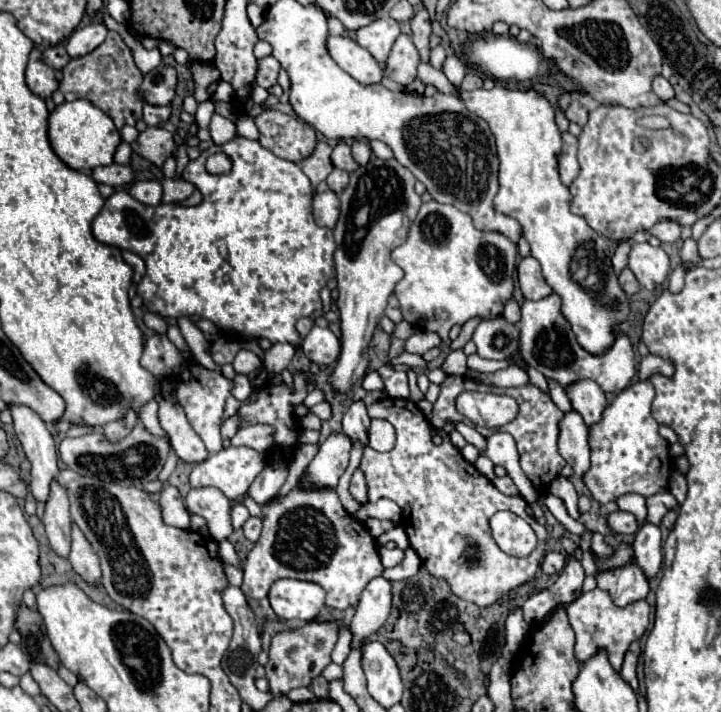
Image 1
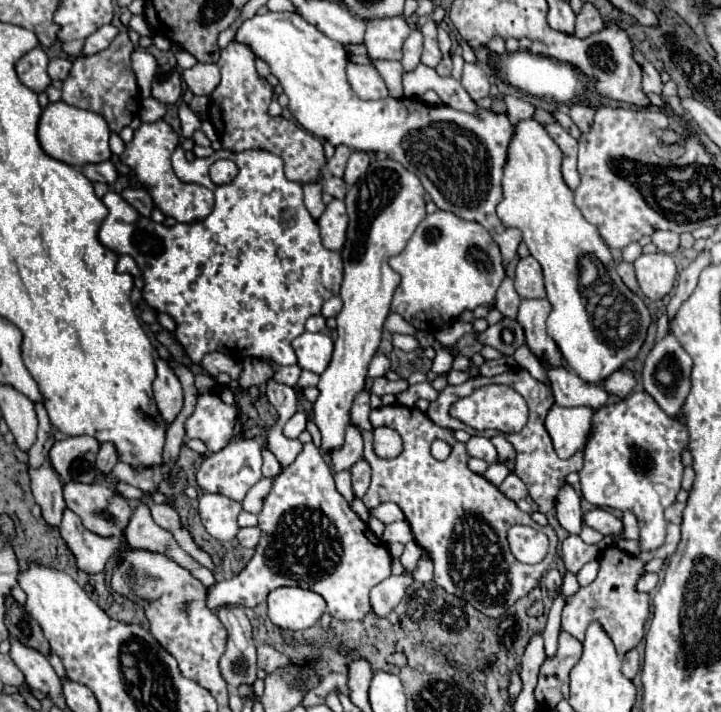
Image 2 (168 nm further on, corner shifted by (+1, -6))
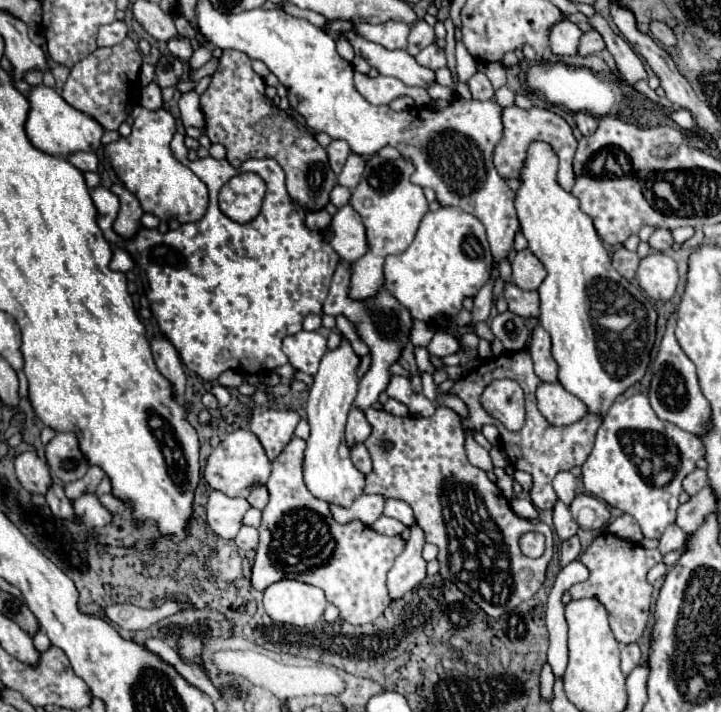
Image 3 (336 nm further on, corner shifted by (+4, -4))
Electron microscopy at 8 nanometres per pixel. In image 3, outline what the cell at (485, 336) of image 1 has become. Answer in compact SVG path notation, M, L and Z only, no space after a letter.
M511 311L499 313L491 321L491 331L495 339L499 339L507 351L521 351L527 339L525 319L519 315L513 315Z

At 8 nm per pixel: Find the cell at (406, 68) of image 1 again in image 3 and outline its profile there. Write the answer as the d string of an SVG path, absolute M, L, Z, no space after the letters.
M419 21L411 27L411 33L409 33L409 45L407 45L407 53L409 55L417 55L423 47L427 47L431 41L435 41L435 33L433 33L433 27L427 25L425 21Z

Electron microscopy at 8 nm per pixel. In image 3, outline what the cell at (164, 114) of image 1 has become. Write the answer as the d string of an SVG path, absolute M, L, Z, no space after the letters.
M149 83L143 91L141 91L141 105L149 111L157 111L163 107L163 97L161 97L161 89L155 83Z

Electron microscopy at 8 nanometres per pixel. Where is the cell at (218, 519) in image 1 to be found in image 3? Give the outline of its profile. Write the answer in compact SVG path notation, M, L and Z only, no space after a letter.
M211 491L207 497L207 525L211 527L213 533L217 533L223 539L233 539L237 535L237 531L241 529L241 519L243 513L249 509L251 505L247 503L247 499L231 499L221 491Z

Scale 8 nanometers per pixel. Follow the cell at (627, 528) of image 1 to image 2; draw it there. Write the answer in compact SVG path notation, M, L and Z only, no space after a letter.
M592 509L584 515L584 523L596 531L600 531L602 535L616 535L622 531L622 521L618 517L614 517L610 511L606 509Z

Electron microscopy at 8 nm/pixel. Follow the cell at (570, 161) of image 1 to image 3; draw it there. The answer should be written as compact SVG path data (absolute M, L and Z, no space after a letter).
M507 107L503 111L503 125L505 125L505 131L503 131L503 141L499 141L499 145L495 147L495 169L501 177L519 177L519 169L523 165L523 157L525 157L525 149L531 141L535 139L543 139L547 143L551 143L551 147L555 149L557 157L559 157L559 185L567 191L571 191L571 187L575 185L575 173L573 173L573 167L571 167L571 161L573 161L573 155L575 155L575 149L577 149L577 139L573 137L571 133L571 127L567 125L565 119L561 119L557 113L553 111L547 111L547 109L539 109L539 107L533 107L529 111L525 109L519 109L519 107Z

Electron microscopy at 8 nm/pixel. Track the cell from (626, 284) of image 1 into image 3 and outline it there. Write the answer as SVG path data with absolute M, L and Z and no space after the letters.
M621 247L621 249L615 251L615 255L613 255L613 267L615 267L627 281L633 281L633 279L635 279L637 265L639 265L637 253L627 251L625 247Z

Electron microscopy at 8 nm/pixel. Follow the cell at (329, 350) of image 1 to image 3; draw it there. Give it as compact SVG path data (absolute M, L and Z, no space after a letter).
M299 331L297 335L283 339L283 351L297 371L315 375L319 361L327 351L327 339L317 331Z

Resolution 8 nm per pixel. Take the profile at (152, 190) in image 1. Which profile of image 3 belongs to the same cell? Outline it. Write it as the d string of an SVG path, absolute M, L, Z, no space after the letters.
M113 185L111 191L119 197L121 201L121 209L119 209L119 217L115 221L115 231L125 237L131 239L135 235L135 231L141 227L141 217L143 217L143 209L139 199L125 189L123 185Z

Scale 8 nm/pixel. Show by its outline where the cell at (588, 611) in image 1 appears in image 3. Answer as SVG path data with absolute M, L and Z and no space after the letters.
M601 533L580 556L580 561L591 569L589 578L587 581L577 583L571 589L567 589L561 597L561 601L563 601L563 605L567 605L577 599L595 597L607 609L609 625L611 625L615 639L621 645L633 643L643 635L643 631L647 627L647 619L649 619L653 587L645 581L645 575L653 565L657 565L661 561L661 557L663 555L657 549L643 549L639 543L623 541L611 533Z

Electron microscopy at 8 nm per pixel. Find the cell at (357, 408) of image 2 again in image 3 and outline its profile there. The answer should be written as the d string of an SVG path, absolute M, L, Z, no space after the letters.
M341 263L335 269L329 295L327 295L325 303L323 303L323 313L325 315L333 315L333 317L337 317L339 313L343 313L355 325L355 331L361 337L361 341L365 341L369 345L369 349L371 349L371 357L373 357L371 369L359 381L359 393L357 393L357 397L353 401L353 405L357 409L365 411L365 409L369 409L377 401L379 393L385 391L385 387L387 387L387 381L391 377L389 365L399 359L403 345L409 341L411 315L385 289L381 289L375 297L365 299L365 301L353 301L353 299L349 299L349 269L345 265L341 265Z

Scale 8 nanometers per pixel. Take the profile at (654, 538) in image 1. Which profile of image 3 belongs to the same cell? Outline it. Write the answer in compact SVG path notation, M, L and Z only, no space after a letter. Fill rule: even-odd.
M635 393L615 401L607 411L597 431L595 447L581 467L583 485L608 506L635 517L645 537L659 539L665 527L675 523L683 477L695 469L695 461L703 455L705 449L697 435L687 433L669 421L661 421L649 405L649 399L643 393ZM661 469L677 469L667 485L657 485L655 481L655 473Z

